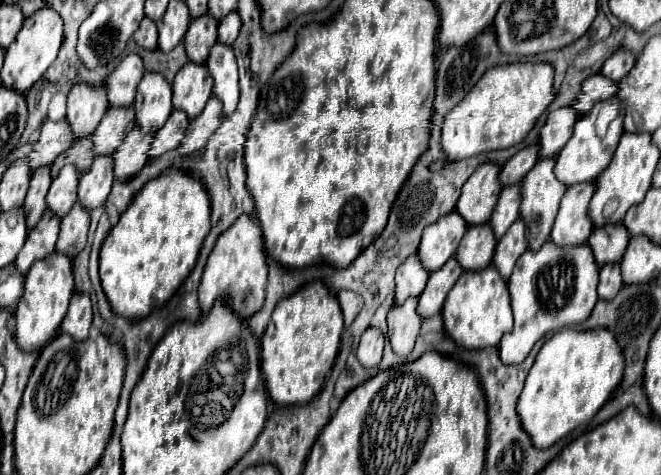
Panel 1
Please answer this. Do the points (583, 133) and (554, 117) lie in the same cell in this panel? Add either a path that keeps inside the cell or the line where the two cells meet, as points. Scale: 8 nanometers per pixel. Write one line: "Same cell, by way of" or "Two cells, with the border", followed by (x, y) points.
Two cells, with the border (555, 158), (567, 144), (567, 141), (571, 139), (578, 116)

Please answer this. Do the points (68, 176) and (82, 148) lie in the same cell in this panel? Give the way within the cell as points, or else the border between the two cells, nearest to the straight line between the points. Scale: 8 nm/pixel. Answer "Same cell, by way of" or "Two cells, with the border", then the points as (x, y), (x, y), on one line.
Two cells, with the border (53, 179), (57, 178), (58, 174), (61, 172), (61, 169), (68, 164), (74, 165), (80, 174)

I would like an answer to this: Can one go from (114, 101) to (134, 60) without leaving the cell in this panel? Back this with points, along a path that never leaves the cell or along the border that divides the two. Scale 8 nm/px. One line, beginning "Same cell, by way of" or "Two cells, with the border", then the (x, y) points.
Same cell, by way of (114, 86)

